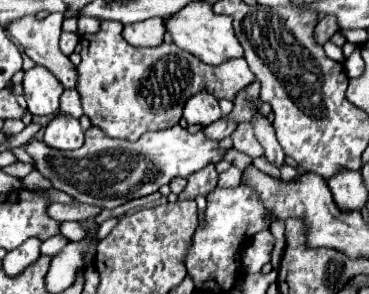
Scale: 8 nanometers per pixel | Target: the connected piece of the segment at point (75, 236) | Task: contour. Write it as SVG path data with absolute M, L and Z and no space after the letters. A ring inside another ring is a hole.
M65 221L60 223L60 233L74 242L85 236L86 229L78 222Z

